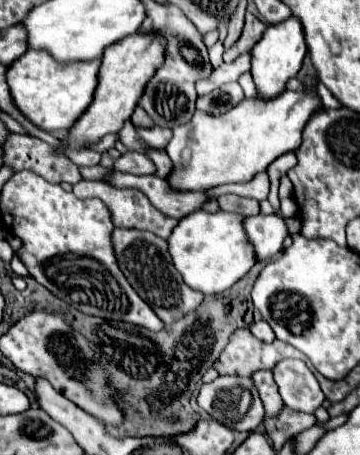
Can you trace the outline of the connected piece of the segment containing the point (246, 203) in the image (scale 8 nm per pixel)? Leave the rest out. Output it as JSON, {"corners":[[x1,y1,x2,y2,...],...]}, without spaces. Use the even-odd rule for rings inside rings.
{"corners":[[223,195,219,197,219,205,223,211,235,211,247,215,257,215,259,213,259,201,255,199,245,199,239,195]]}

